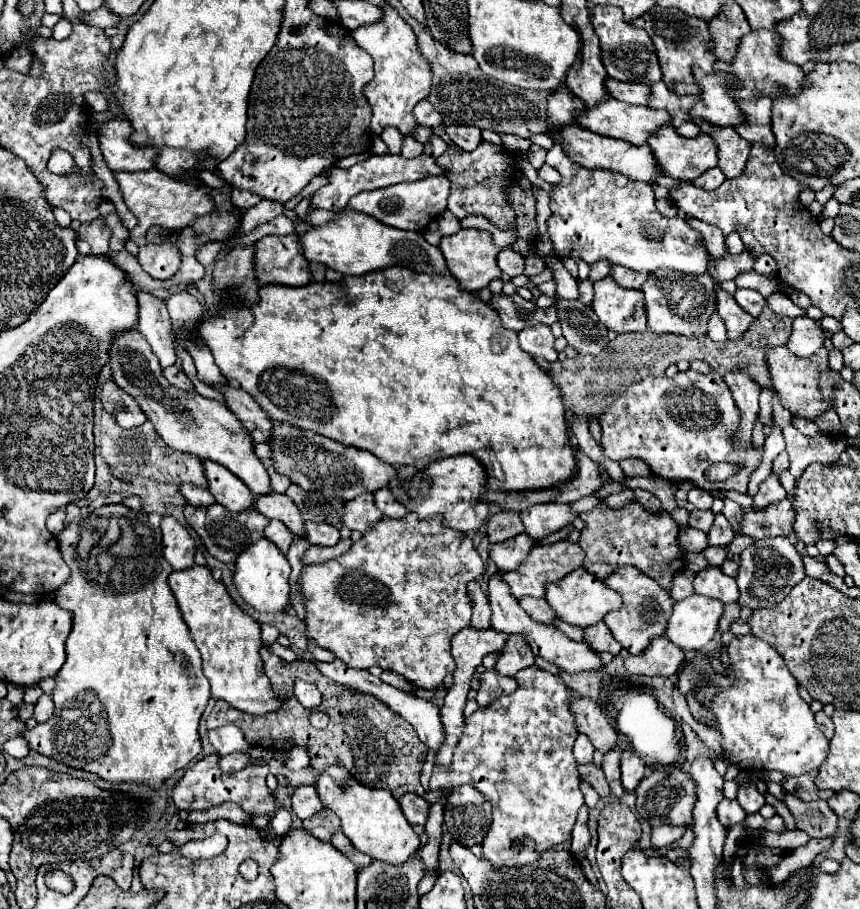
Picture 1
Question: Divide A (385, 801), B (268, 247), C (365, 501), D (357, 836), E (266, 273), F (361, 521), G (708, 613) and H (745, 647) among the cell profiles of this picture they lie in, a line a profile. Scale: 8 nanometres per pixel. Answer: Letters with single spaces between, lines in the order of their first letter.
A D
B E
C F
G
H

